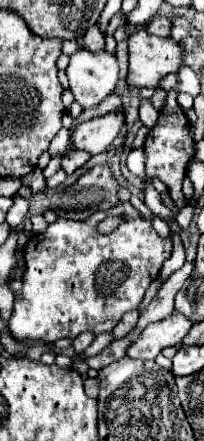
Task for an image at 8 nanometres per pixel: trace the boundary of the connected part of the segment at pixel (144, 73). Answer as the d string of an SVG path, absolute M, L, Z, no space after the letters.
M137 29L129 35L129 75L127 75L127 85L129 87L139 87L139 89L153 89L154 94L151 97L153 106L157 110L161 110L165 104L167 92L159 87L159 83L165 75L175 73L179 69L183 51L181 47L171 39L163 39L163 37L155 37L149 35L145 29Z

